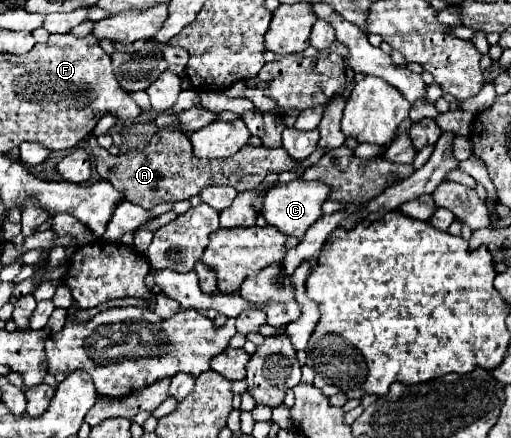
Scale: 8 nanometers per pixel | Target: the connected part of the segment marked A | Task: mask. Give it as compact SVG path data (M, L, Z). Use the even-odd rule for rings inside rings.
M160 128L152 136L152 142L146 148L132 150L120 156L110 156L108 150L98 146L94 136L86 138L86 144L92 150L98 174L104 180L108 180L116 190L120 190L128 202L134 202L146 210L154 208L160 202L188 200L200 194L204 186L232 186L238 192L254 190L262 184L266 174L296 170L300 164L292 160L284 148L266 148L266 146L244 146L230 158L220 158L214 162L210 162L208 158L202 160L192 154L188 134L174 128Z

